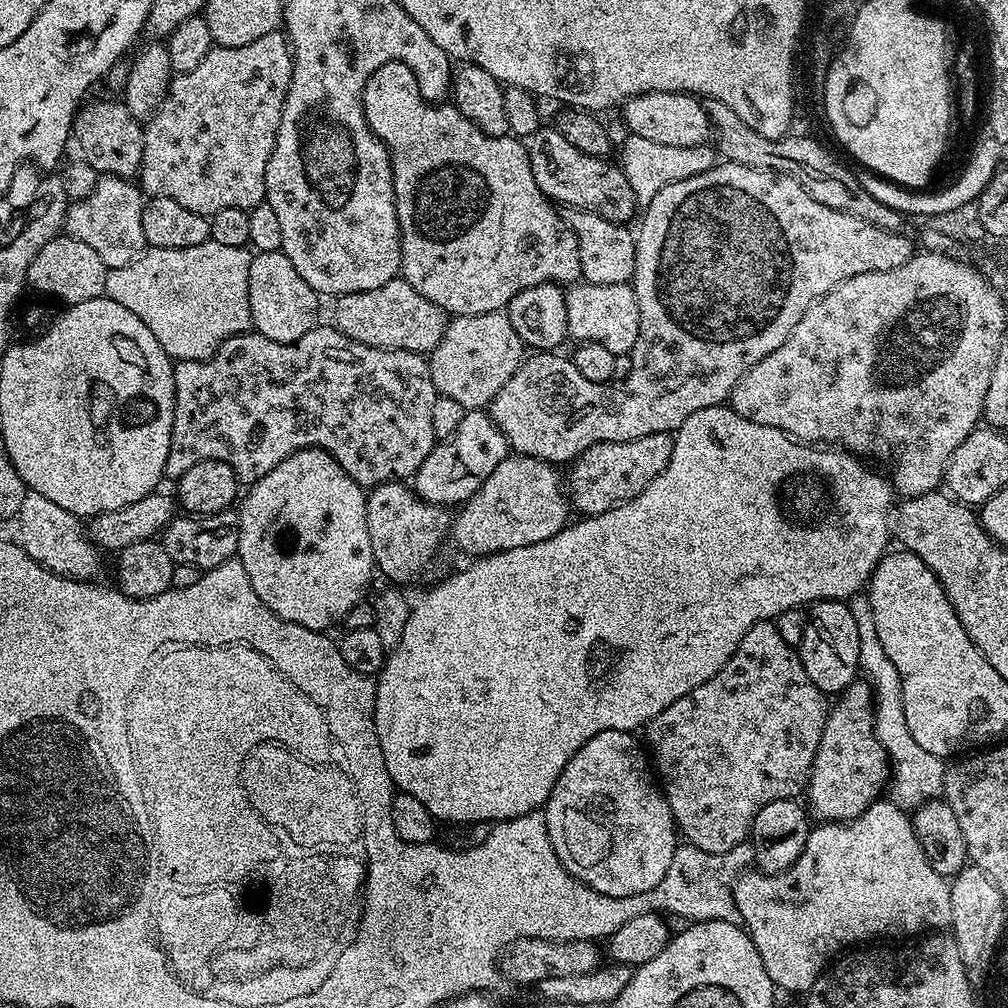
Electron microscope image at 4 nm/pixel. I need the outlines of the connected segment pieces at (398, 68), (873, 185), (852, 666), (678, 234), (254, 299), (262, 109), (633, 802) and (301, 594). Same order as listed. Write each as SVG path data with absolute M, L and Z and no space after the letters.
M386 62L386 66L378 66L378 70L370 74L364 87L364 117L372 133L387 146L388 157L392 159L392 189L400 223L400 272L403 279L408 280L410 286L418 290L418 294L422 294L422 298L430 298L430 302L434 302L434 306L438 306L446 314L473 316L507 309L511 300L527 288L550 283L571 286L581 279L578 238L574 238L574 234L562 219L557 205L544 196L534 182L534 174L528 165L528 150L523 139L511 134L506 136L486 134L476 123L466 119L457 110L455 103L432 103L423 100L410 66L402 62Z
M988 140L988 144L971 145L972 153L968 156L968 165L960 172L960 177L953 182L949 188L941 190L937 196L927 196L924 190L909 190L879 174L873 174L871 171L864 170L859 173L860 184L874 198L878 198L878 202L882 202L886 206L890 206L894 210L905 214L920 216L925 212L925 217L931 218L940 212L954 210L963 203L970 203L980 199L982 190L986 190L986 186L990 182L990 178L994 178L994 174L999 172L1002 167L1002 152L997 150L996 144L992 144L992 140Z
M817 600L807 609L806 631L798 646L800 661L814 686L825 694L839 694L851 686L860 672L858 626L851 607L842 600Z
M720 162L715 168L706 170L702 174L694 174L694 178L674 182L666 186L666 190L658 190L658 194L654 194L654 198L646 205L643 212L644 225L641 226L640 232L635 233L636 273L632 275L630 281L638 298L638 318L640 319L638 342L630 353L632 357L630 374L607 384L586 382L582 374L578 374L578 370L572 365L567 355L555 356L558 354L552 350L532 354L534 356L529 355L521 363L520 369L512 375L510 382L506 382L502 390L498 390L498 394L492 399L490 405L492 420L498 426L498 430L502 430L502 434L508 440L511 451L515 455L536 456L540 460L548 461L549 464L564 466L595 444L630 442L634 438L646 438L650 434L675 433L676 429L682 426L682 422L690 418L690 414L703 408L723 405L731 397L736 383L742 380L760 359L778 350L778 346L782 346L782 342L790 338L794 326L798 326L802 314L806 314L811 304L822 299L844 280L867 272L889 272L905 264L914 254L914 248L904 234L887 232L886 229L874 226L854 214L834 210L830 206L822 206L822 202L818 202L818 198L810 195L794 178L781 176L774 172L764 172L761 168L751 168L741 164Z
M281 250L278 252L256 252L250 262L250 278L248 279L248 297L250 298L250 314L252 328L274 342L292 344L302 334L317 327L316 311L322 303L321 297L294 270L294 262L286 258Z
M277 30L246 42L246 46L213 46L194 70L173 75L163 102L143 125L144 145L138 184L145 197L174 198L178 206L211 217L218 210L245 210L265 203L266 166L276 145L278 122L292 77L288 37Z
M622 730L594 734L566 762L543 809L562 866L587 888L614 898L654 890L670 870L670 858L678 847L672 811L636 738Z
M303 448L294 454L290 454L290 458L278 462L278 466L274 466L274 470L270 470L270 474L266 474L263 478L257 480L245 492L248 493L245 496L243 493L238 504L240 533L238 534L236 550L238 559L242 562L246 574L250 578L250 586L254 586L254 594L258 594L258 598L262 598L265 606L276 616L294 622L298 626L306 626L312 632L324 632L328 630L331 624L339 625L345 614L359 600L365 599L367 592L364 591L367 590L368 583L372 580L372 572L374 576L374 561L372 559L372 547L370 546L370 534L368 533L368 497L365 489L361 488L358 482L354 482L354 478L345 474L342 466L338 466L338 462L330 453L322 451L321 448Z

